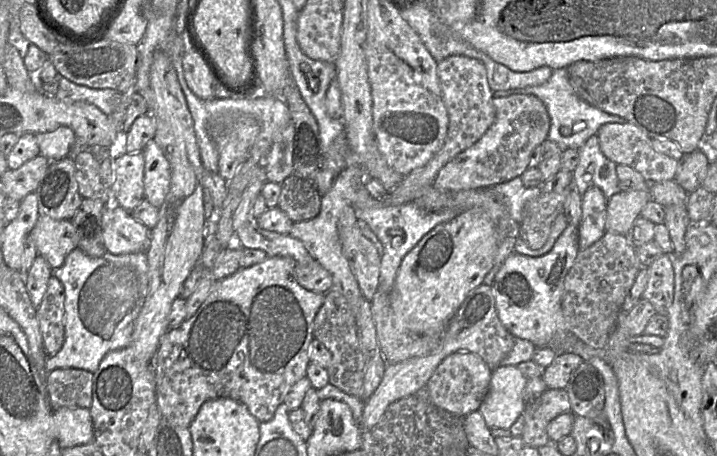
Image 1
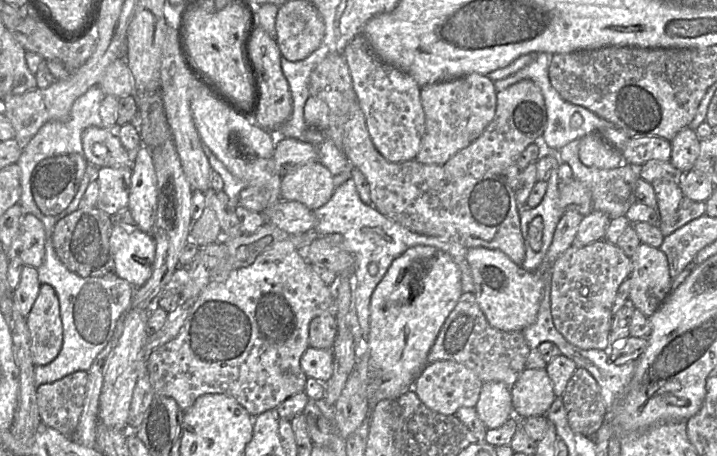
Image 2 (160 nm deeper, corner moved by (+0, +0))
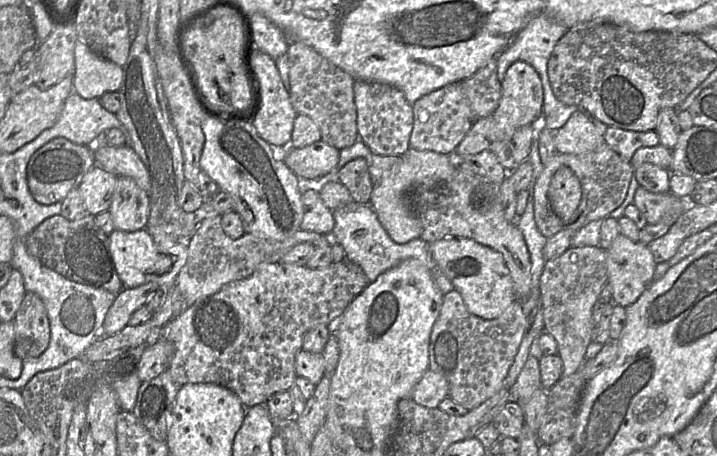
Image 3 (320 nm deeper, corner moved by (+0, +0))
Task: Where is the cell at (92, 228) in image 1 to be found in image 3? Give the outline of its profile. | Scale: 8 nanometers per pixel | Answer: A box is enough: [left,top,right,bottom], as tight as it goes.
[25,214,124,295]

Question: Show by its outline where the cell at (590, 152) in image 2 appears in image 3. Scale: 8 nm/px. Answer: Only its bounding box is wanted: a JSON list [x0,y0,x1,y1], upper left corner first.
[553,111,605,154]

